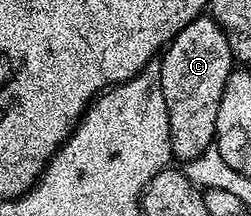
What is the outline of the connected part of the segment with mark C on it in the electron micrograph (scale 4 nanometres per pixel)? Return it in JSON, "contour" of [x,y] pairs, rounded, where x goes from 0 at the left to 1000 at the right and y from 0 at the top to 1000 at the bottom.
{"contour":[[[801,74],[757,93],[725,148],[669,199],[633,273],[645,333],[645,444],[661,444],[661,519],[677,537],[677,667],[689,736],[753,741],[805,722],[853,676],[857,560],[869,551],[869,491],[880,477],[904,361],[932,319],[932,273],[916,204],[884,130],[837,74]]]}

